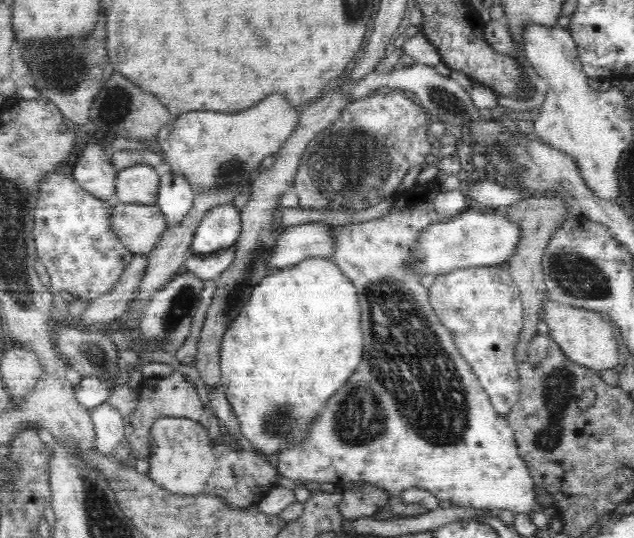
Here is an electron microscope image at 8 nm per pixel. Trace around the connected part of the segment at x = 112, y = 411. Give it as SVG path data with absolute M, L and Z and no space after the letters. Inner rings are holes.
M107 402L93 408L90 412L97 434L96 450L99 450L101 455L113 455L119 443L124 439L124 418L122 414L115 407L107 405Z

